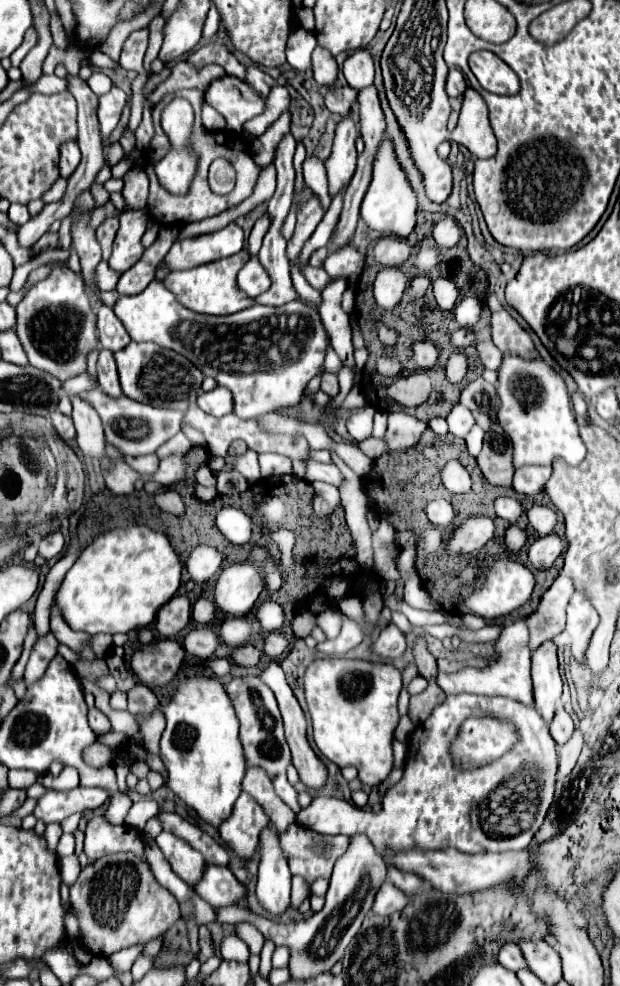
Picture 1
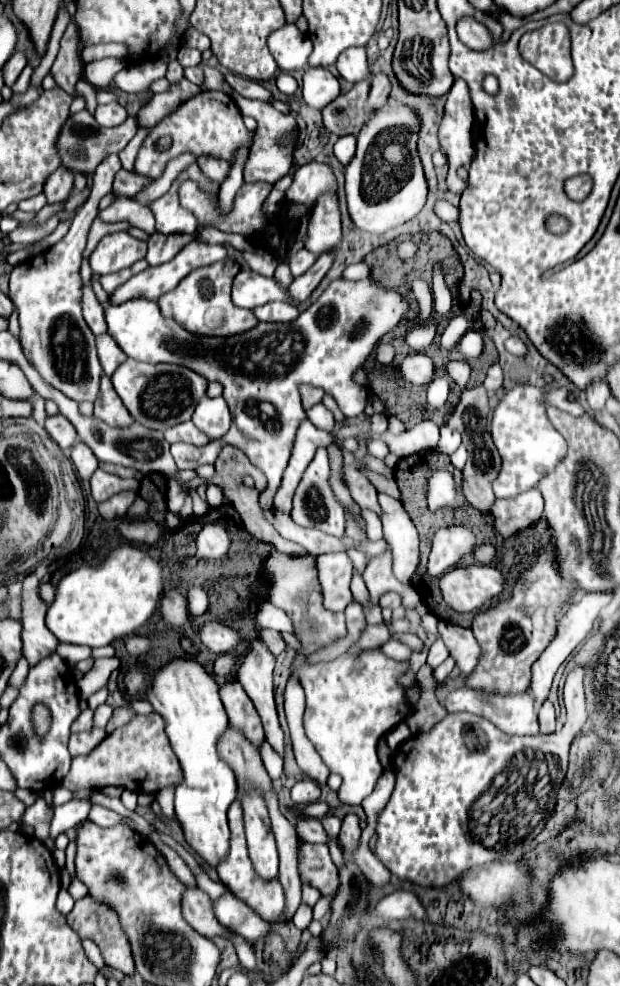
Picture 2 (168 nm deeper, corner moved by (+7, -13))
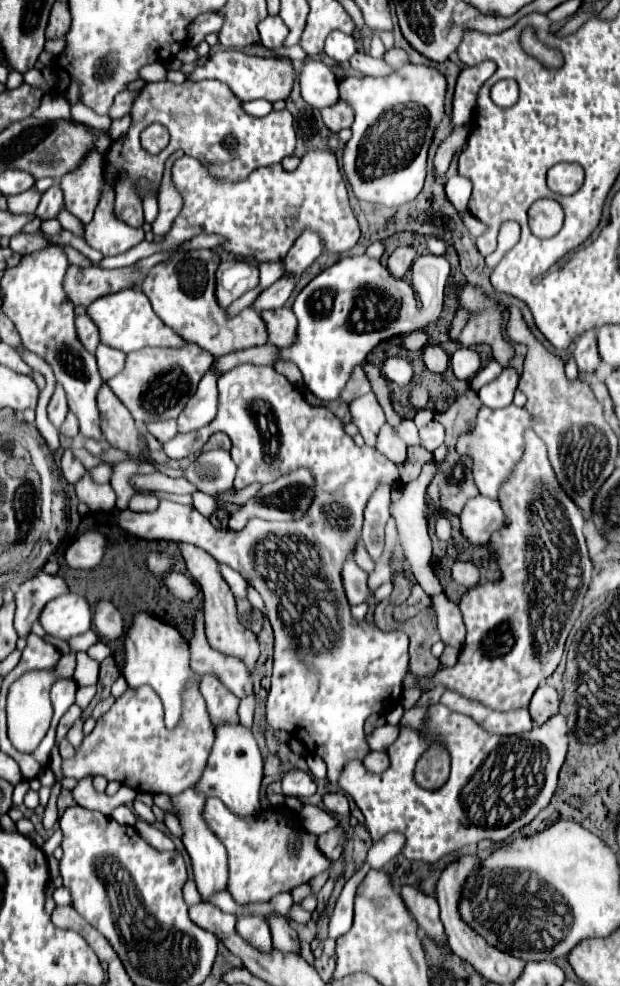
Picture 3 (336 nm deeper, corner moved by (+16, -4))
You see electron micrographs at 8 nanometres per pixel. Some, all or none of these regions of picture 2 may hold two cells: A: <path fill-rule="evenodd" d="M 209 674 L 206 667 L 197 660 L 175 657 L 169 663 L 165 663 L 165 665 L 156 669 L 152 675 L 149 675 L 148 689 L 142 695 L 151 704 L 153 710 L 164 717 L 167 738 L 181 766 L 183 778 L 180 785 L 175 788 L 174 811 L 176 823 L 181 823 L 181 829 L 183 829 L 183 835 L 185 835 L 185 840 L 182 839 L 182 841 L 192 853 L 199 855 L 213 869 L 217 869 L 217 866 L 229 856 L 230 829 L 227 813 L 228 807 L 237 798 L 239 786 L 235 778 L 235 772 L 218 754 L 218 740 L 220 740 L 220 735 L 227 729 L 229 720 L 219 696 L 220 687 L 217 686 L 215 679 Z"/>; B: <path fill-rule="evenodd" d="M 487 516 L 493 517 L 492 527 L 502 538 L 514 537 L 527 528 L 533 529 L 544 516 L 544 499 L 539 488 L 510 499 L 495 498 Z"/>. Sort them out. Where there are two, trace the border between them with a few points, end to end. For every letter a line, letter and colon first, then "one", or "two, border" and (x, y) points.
A: one
B: one

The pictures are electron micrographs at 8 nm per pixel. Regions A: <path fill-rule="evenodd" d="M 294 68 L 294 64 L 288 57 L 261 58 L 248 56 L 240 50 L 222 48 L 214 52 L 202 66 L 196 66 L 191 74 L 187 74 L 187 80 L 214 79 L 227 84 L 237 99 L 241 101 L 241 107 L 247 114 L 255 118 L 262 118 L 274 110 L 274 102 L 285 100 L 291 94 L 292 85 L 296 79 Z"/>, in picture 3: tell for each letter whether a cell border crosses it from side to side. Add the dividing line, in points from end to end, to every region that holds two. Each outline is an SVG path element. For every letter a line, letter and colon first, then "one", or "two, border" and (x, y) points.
A: two, border (241, 101), (257, 99), (259, 97), (272, 103)

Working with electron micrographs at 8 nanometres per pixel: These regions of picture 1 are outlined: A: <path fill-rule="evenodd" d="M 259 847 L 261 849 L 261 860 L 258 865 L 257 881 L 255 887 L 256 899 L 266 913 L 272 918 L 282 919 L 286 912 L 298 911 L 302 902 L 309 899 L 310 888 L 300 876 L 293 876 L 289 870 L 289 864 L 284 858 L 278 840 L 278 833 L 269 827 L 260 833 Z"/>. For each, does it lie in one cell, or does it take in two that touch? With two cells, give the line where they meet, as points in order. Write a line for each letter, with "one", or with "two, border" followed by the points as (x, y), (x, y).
A: two, border (293, 876), (291, 878), (290, 890), (291, 909)

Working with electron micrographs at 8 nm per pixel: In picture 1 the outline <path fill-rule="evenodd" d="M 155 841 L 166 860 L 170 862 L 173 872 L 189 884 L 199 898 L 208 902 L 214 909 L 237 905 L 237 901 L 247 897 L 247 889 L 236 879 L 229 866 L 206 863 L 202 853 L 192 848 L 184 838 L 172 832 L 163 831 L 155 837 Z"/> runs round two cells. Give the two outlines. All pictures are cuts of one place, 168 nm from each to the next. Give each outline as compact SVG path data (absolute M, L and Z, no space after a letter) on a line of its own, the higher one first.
M169 831L160 833L155 841L170 862L173 872L193 888L201 879L207 864L202 853L192 848L187 840Z
M207 863L192 889L214 909L237 905L237 901L247 897L247 889L226 865Z

